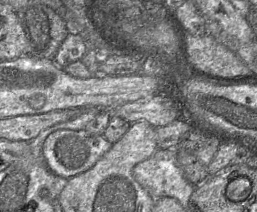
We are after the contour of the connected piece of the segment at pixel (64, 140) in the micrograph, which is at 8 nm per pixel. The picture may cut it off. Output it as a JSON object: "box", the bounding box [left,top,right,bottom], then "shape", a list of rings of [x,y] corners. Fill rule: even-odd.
{"box":[41,109,112,180],"shape":[[[103,109],[99,110],[95,117],[87,123],[85,130],[61,129],[51,133],[41,147],[41,154],[47,168],[59,178],[65,180],[92,168],[112,147],[112,143],[103,136],[109,120],[108,109]]]}

